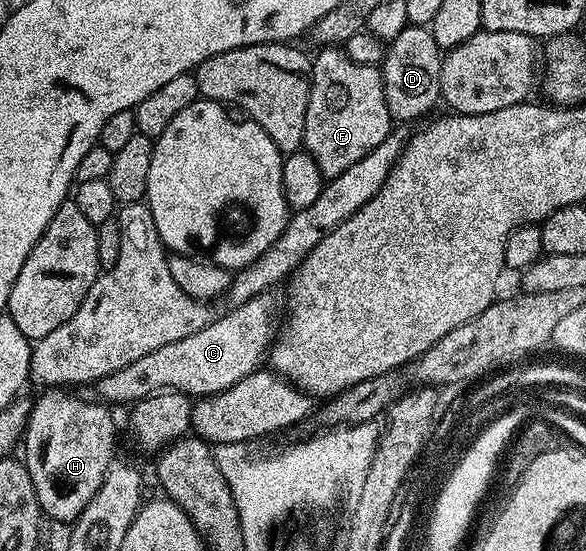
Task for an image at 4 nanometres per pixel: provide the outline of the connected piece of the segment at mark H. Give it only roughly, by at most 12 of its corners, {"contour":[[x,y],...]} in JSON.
{"contour":[[54,386],[24,463],[43,517],[73,522],[108,474],[114,416]]}

